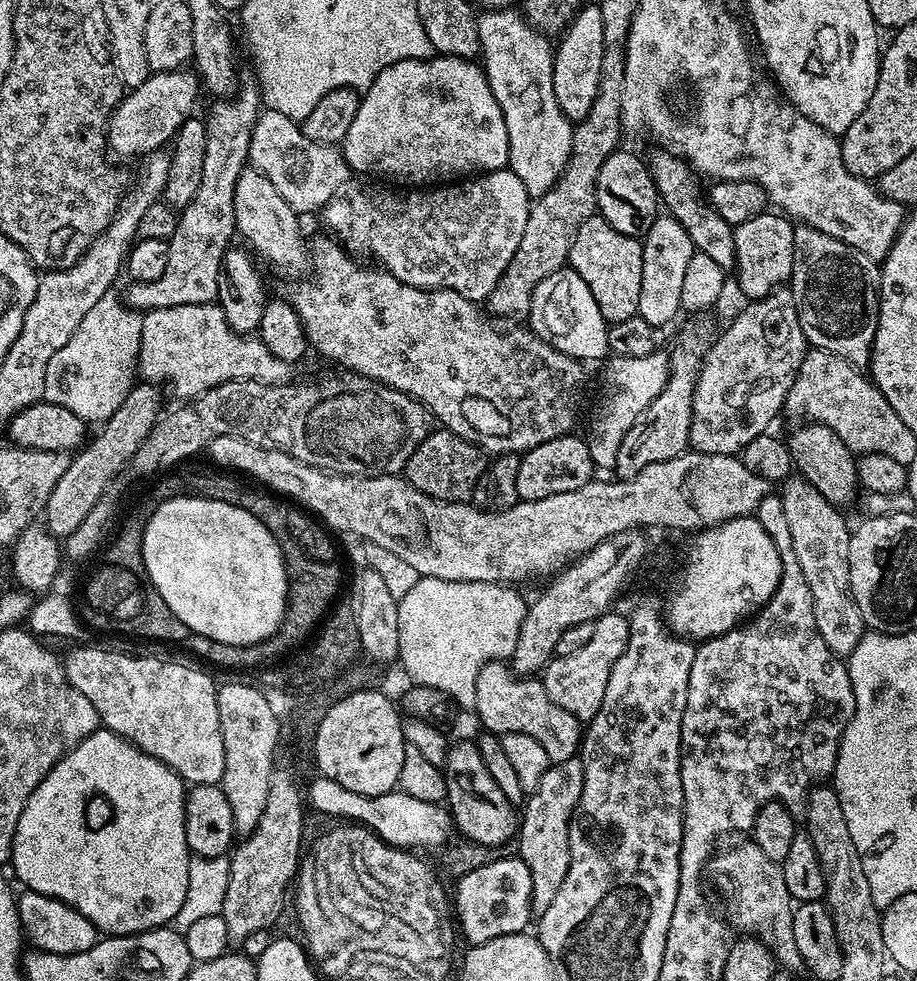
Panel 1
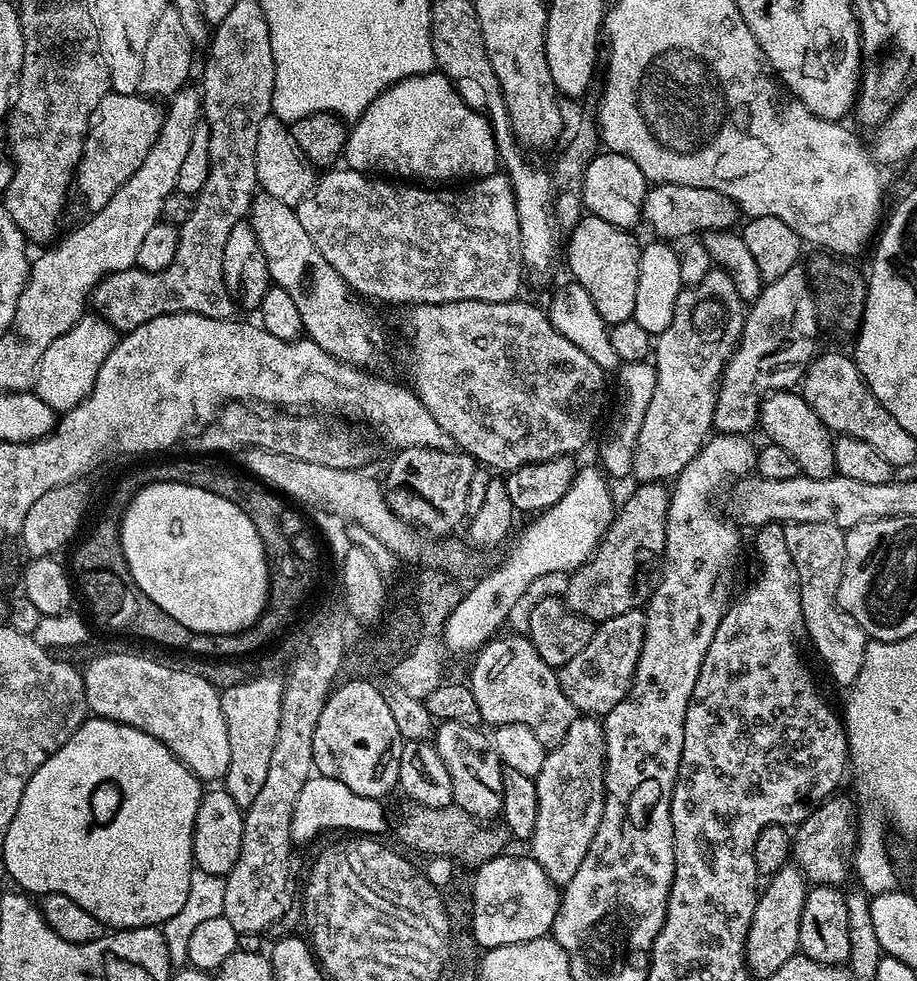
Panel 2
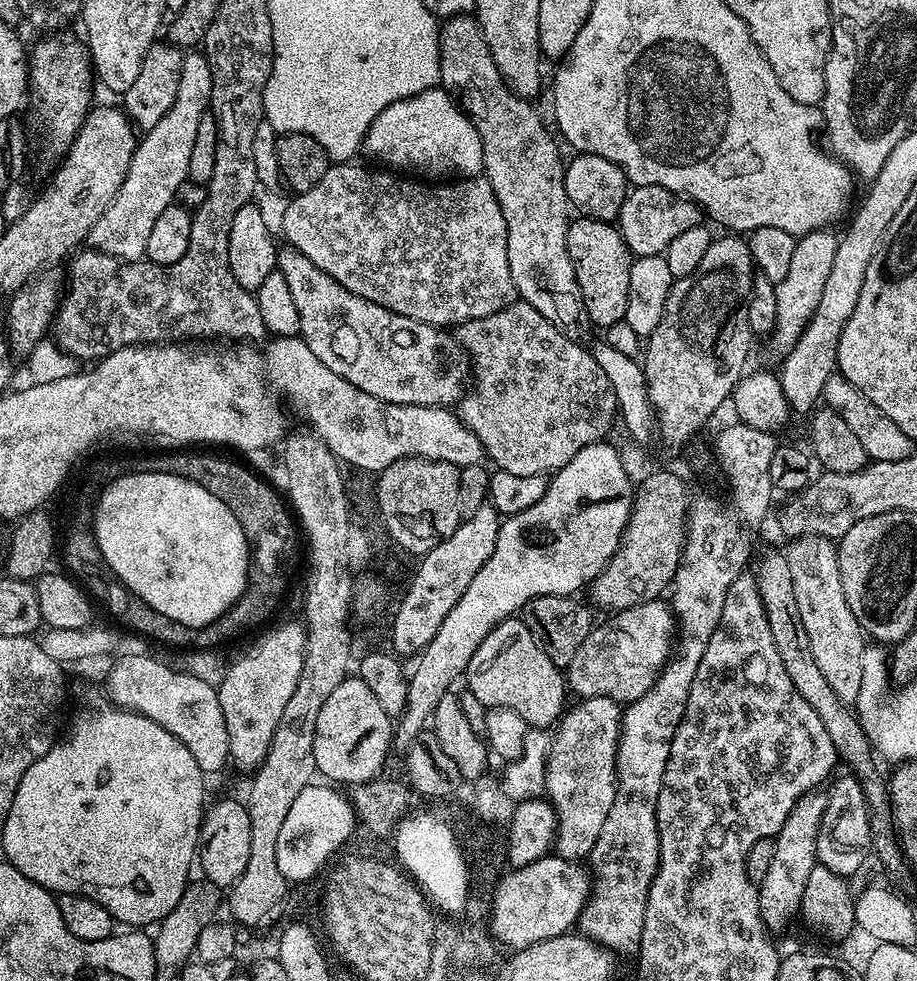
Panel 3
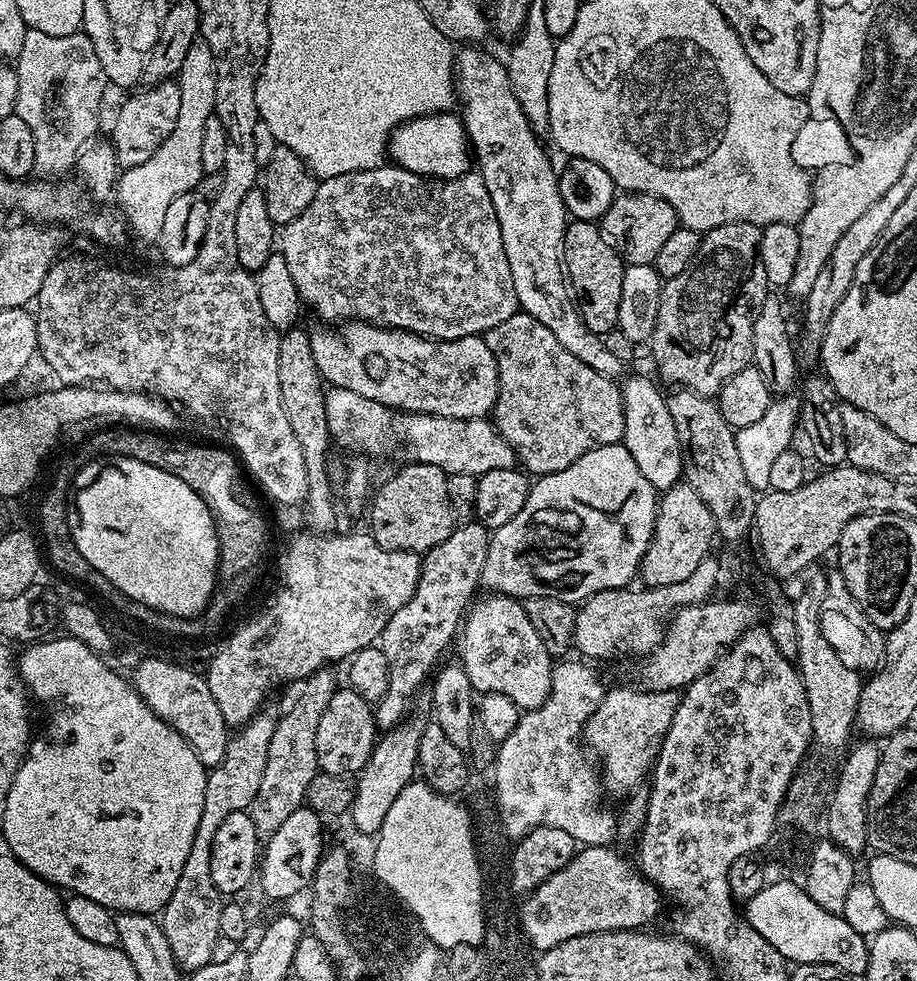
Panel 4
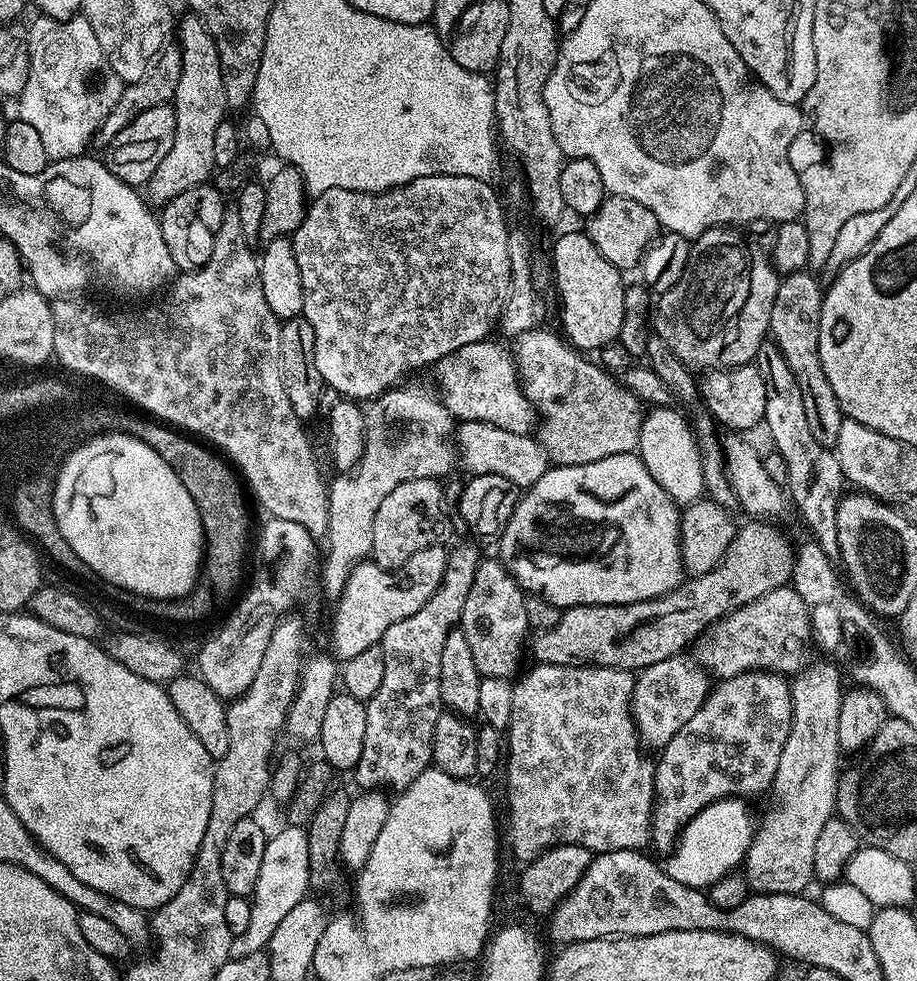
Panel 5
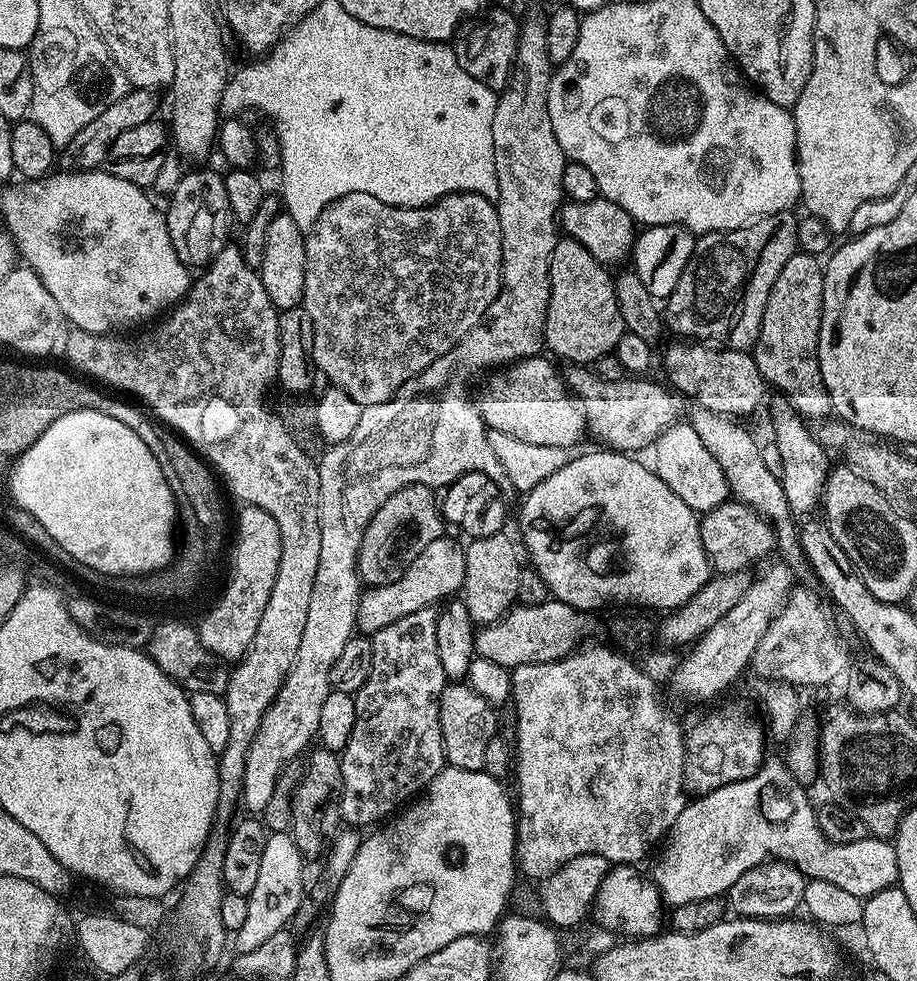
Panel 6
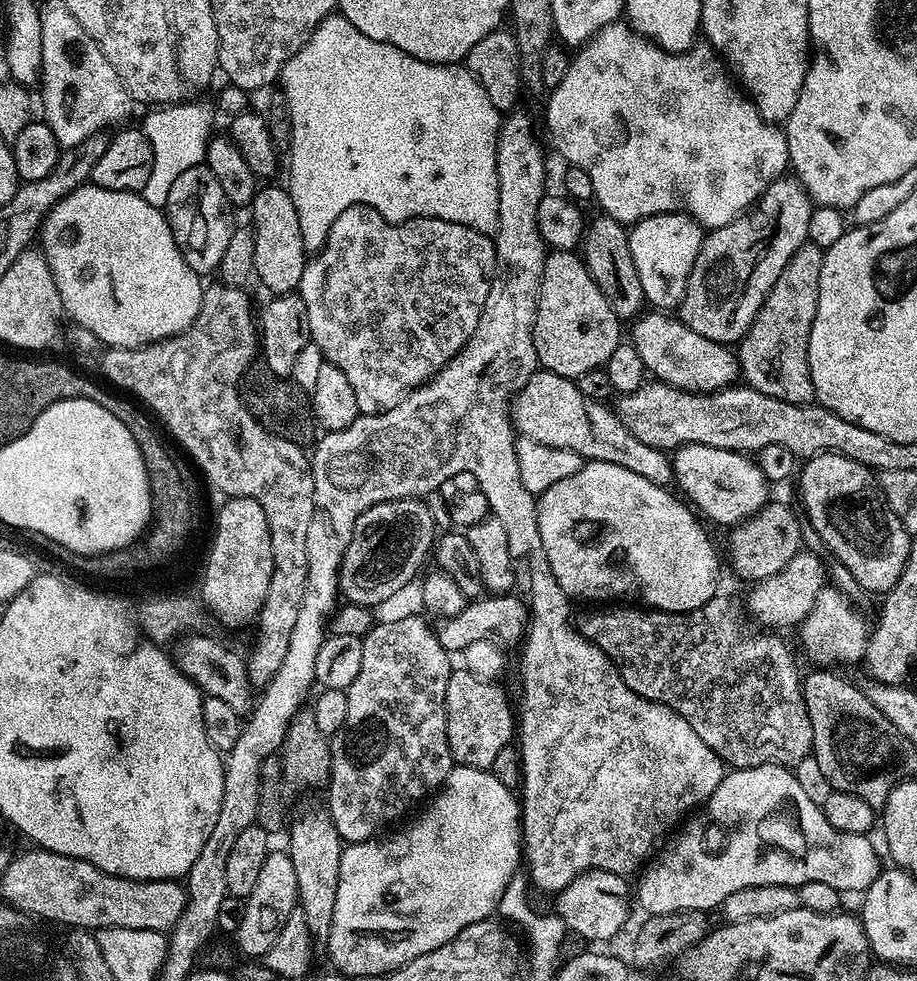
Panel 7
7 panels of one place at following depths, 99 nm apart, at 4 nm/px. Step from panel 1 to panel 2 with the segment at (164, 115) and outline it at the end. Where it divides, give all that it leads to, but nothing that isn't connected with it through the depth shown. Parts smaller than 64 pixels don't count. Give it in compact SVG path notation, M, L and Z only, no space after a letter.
M111 90L98 102L94 114L88 119L82 158L74 177L75 191L80 191L89 213L102 210L134 170L146 162L146 154L150 154L150 146L154 146L154 138L158 138L158 130L162 130L164 121L165 109L156 104L159 103L155 99L143 94L123 96Z

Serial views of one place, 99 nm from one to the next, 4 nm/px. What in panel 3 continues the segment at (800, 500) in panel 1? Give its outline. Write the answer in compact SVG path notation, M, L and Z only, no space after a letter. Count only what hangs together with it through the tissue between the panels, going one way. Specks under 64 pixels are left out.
M801 536L793 539L786 548L790 578L794 581L794 598L798 601L798 614L802 614L802 626L806 626L806 635L810 638L810 650L814 650L814 659L822 669L826 682L830 682L830 690L845 706L855 705L858 690L862 690L862 654L866 647L866 633L860 627L858 618L854 618L854 610L846 602L846 594L842 594L842 574L840 573L840 554L837 545L825 536Z

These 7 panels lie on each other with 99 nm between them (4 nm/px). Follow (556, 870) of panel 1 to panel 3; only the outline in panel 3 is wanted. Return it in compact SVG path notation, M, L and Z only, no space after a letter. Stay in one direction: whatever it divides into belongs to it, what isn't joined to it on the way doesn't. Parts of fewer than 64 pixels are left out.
M610 698L581 699L576 703L580 704L573 708L571 705L555 729L548 769L544 771L544 790L556 810L555 855L580 862L591 857L594 842L598 842L598 834L606 826L606 814L614 806L622 708Z

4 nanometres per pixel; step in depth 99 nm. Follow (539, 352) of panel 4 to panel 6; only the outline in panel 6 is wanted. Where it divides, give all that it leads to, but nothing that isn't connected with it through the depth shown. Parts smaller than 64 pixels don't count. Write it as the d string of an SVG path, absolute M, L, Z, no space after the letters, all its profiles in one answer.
M572 366L567 370L568 391L584 401L588 410L588 432L596 435L604 443L601 445L605 449L629 454L640 454L643 448L651 449L656 439L670 425L677 423L685 411L685 401L663 383L660 385L652 380L644 380L648 378L606 382L584 366Z

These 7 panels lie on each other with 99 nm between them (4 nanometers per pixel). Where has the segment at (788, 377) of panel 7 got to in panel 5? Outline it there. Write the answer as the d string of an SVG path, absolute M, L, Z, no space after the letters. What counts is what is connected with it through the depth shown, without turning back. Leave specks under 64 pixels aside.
M811 271L791 272L781 279L778 294L774 294L774 310L770 310L771 343L782 350L782 358L786 358L786 366L794 373L798 386L802 389L802 402L806 405L806 419L810 421L810 430L814 438L822 446L835 449L838 442L838 426L842 426L845 415L838 406L838 398L834 398L834 390L826 378L826 370L822 370L822 358L818 354L818 334L822 318L822 302L825 289L812 276Z

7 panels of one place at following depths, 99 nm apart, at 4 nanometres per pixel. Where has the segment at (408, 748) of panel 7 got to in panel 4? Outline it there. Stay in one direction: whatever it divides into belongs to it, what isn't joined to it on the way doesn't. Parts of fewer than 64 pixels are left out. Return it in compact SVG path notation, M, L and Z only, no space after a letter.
M479 522L462 524L461 528L460 525L453 527L446 542L438 542L438 546L423 553L418 586L410 602L406 602L406 606L402 606L402 610L398 610L398 614L394 614L394 618L390 618L382 630L378 646L382 654L386 654L388 689L374 708L377 729L387 730L405 723L407 716L404 715L411 710L412 699L419 694L423 684L425 687L429 683L441 663L440 655L447 650L455 636L457 639L464 617L477 595L476 588L481 587L482 566L486 566L490 532Z

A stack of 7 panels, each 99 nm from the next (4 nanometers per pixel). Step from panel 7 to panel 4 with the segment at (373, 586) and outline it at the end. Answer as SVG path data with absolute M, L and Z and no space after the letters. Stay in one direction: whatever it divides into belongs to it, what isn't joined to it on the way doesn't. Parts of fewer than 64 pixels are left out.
M405 463L405 468L400 468L380 489L375 489L370 500L370 519L372 525L370 531L373 538L386 550L398 550L399 552L415 552L423 554L429 552L438 542L446 542L450 538L454 527L454 513L451 506L450 494L447 492L447 480L449 473L444 472L438 466L429 464Z

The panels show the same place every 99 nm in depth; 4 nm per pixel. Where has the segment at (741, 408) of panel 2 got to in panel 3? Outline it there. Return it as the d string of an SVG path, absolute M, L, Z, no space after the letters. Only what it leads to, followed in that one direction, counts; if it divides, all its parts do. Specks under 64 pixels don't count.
M832 230L807 232L806 235L797 239L786 278L782 278L782 282L775 285L778 298L778 318L776 328L770 334L770 340L776 343L780 354L787 354L794 346L794 342L798 342L802 330L806 330L806 322L810 322L814 309L818 306L819 299L822 298L822 289L826 286L830 266L834 262L837 239L837 233L832 233Z

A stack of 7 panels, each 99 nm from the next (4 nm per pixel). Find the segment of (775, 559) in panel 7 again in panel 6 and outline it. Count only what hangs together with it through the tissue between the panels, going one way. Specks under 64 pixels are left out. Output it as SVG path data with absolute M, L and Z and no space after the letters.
M729 498L714 510L700 516L700 537L708 555L708 563L719 575L748 572L751 564L767 561L776 548L776 533L764 517L735 498Z

